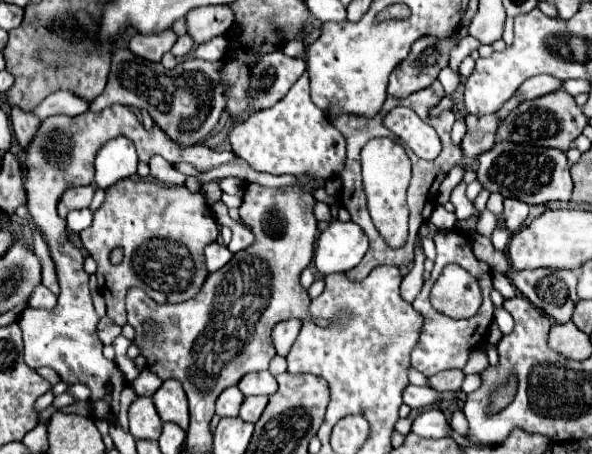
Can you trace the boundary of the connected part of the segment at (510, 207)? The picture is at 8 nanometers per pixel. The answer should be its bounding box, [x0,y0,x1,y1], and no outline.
[502,199,530,231]

